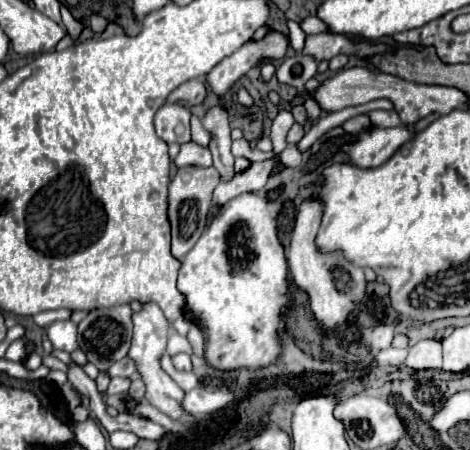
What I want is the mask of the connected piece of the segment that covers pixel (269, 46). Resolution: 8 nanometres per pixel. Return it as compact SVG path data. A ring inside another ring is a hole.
M271 30L261 40L249 40L237 52L223 58L209 74L207 82L215 94L225 94L241 76L245 76L253 66L263 62L275 62L285 58L289 48L289 36L277 30Z

